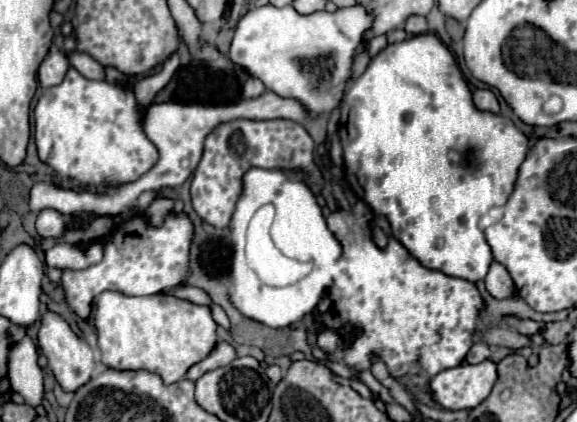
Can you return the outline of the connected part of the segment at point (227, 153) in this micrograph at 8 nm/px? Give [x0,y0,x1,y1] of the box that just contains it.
[191,119,321,229]

